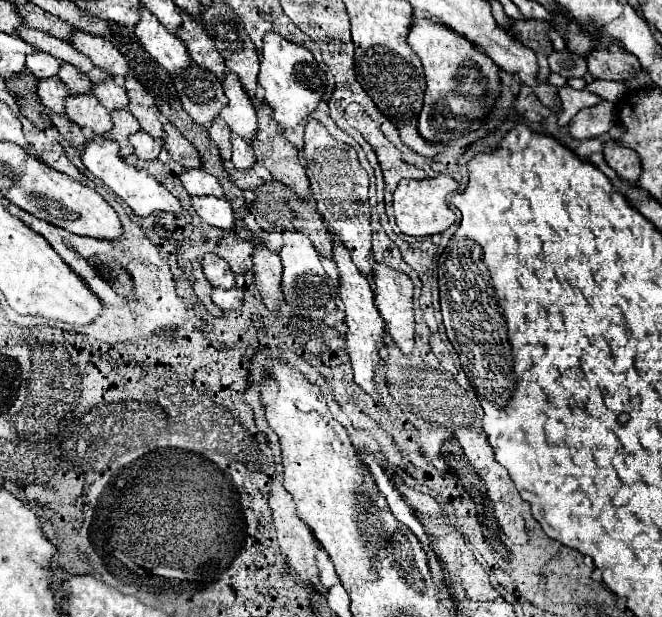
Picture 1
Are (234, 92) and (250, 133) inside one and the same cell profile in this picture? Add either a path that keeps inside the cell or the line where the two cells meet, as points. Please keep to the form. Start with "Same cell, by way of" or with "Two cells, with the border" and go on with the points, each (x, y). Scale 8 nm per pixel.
Same cell, by way of (239, 113)

